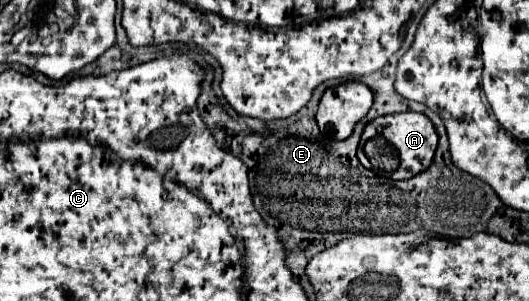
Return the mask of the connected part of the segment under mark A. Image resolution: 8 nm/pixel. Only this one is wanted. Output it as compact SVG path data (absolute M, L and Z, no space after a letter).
M409 111L409 113L383 115L369 121L363 129L357 157L365 169L377 175L385 175L391 179L409 179L411 175L419 175L431 165L435 149L437 149L437 133L429 117L423 113Z

